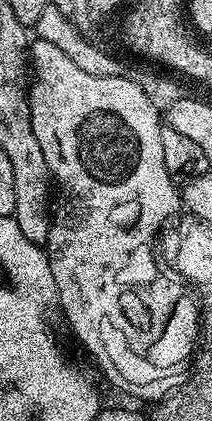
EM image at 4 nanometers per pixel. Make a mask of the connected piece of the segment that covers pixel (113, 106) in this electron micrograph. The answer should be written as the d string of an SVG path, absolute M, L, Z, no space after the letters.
M37 37L31 43L30 74L28 103L32 131L38 136L42 156L46 156L55 185L59 189L61 186L69 198L68 206L61 210L59 207L53 213L46 243L50 272L54 272L58 310L64 313L69 328L76 333L85 352L100 365L101 372L114 385L132 385L128 390L130 397L155 404L162 398L158 387L136 386L139 382L150 381L154 374L146 368L142 352L132 343L124 318L120 318L114 279L128 254L132 254L140 242L155 239L177 217L176 209L179 211L182 206L181 191L170 172L166 172L166 159L162 156L161 111L160 114L156 111L153 95L142 92L139 81L82 72L82 68L78 68L58 44L50 44L50 40Z

